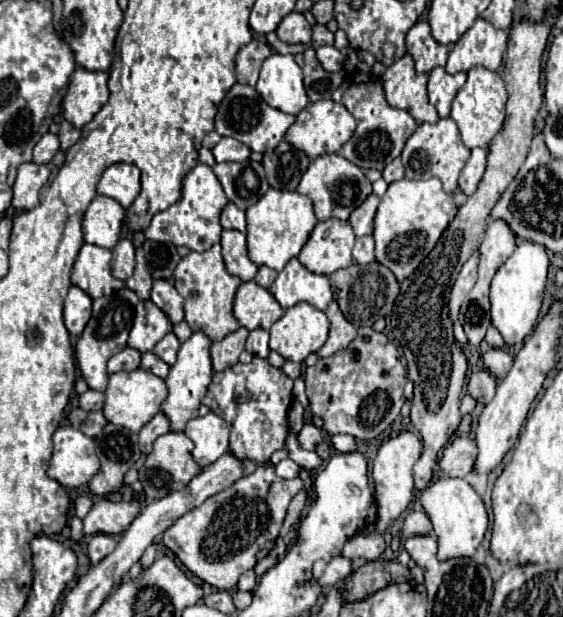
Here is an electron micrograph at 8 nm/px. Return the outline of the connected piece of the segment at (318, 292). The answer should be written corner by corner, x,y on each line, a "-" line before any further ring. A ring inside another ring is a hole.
297,258
287,262
277,280
271,284
269,292
275,296
283,310
299,302
307,302
317,310
325,310
333,300
329,278
309,272
305,266
301,266

